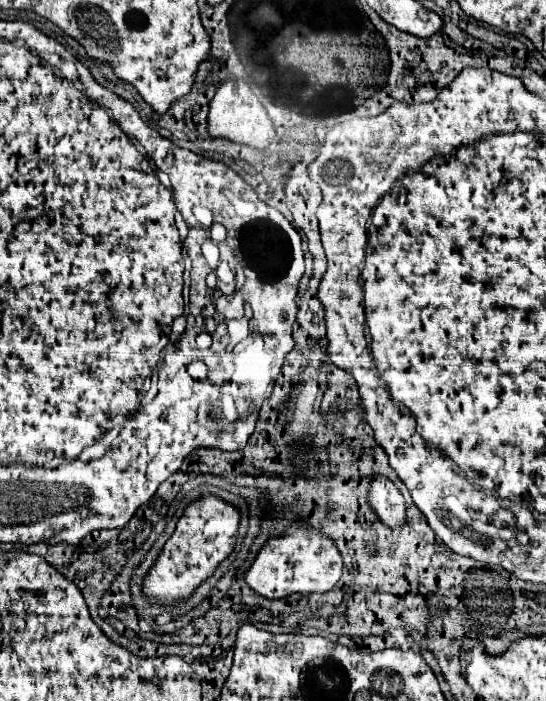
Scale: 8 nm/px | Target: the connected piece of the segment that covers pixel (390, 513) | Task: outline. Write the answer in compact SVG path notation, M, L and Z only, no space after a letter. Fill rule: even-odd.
M372 476L368 486L368 504L372 512L380 518L382 524L396 530L406 524L406 508L404 508L404 496L396 488L392 480L386 476Z

